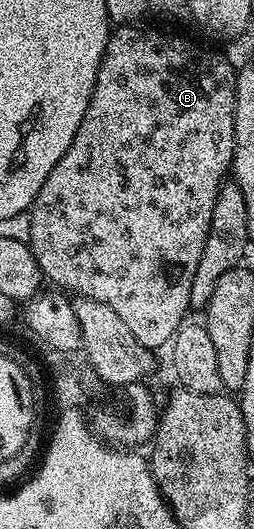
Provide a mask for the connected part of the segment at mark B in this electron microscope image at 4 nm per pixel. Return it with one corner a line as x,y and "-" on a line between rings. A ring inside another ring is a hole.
122,24
111,33
100,72
96,76
96,88
92,92
88,112
84,112
84,120
80,120
80,128
68,152
64,152
64,156
60,156
60,164
48,172
44,188
40,188
36,200
30,205
28,243
47,283
55,282
58,285
55,287
79,298
91,298
108,304
108,308
112,308
112,312
116,312
116,316
120,316
120,320
132,328
132,336
136,336
140,344
157,351
158,346
165,347
187,321
186,310
191,309
192,276
196,276
196,264
200,264
200,252
204,252
212,208
216,204
218,189
227,181
234,164
234,109
238,75
236,66
218,54
185,54
178,50
176,43
162,42
160,35
142,28
138,24

